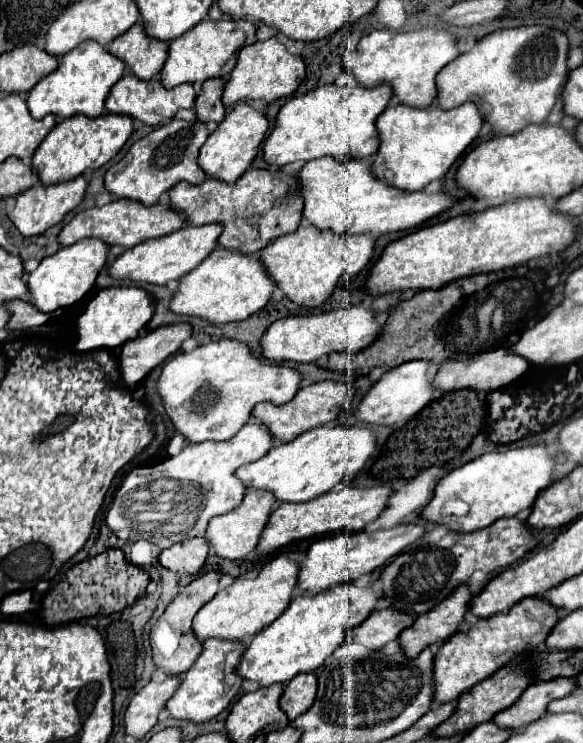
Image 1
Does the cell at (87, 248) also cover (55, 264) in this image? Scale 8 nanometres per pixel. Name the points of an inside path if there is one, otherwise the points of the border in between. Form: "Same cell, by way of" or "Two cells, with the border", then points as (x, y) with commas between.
Same cell, by way of (63, 260)

